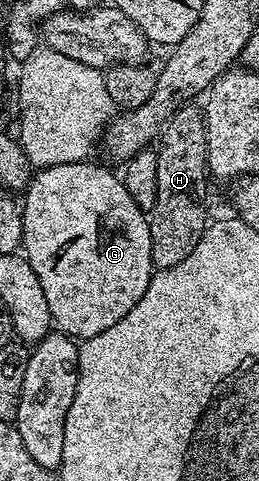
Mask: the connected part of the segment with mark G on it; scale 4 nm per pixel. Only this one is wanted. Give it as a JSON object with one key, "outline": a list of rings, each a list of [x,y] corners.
{"outline":[[[87,159],[85,161],[77,161],[76,163],[60,163],[53,165],[47,169],[37,170],[30,178],[30,184],[24,190],[24,197],[26,197],[26,205],[21,206],[22,211],[22,244],[21,248],[24,250],[24,256],[27,263],[32,267],[32,271],[36,271],[36,279],[40,279],[40,287],[44,287],[44,299],[48,299],[48,311],[50,312],[50,320],[61,332],[65,333],[71,339],[85,339],[92,335],[100,335],[100,331],[108,331],[108,327],[112,327],[112,323],[120,323],[120,319],[124,319],[124,315],[128,315],[128,311],[132,311],[132,307],[136,307],[136,303],[140,303],[140,295],[144,295],[144,291],[148,291],[148,283],[150,277],[156,272],[154,264],[152,263],[152,235],[150,234],[150,219],[141,207],[136,203],[136,199],[132,199],[132,195],[128,195],[128,187],[125,180],[121,176],[118,177],[110,169],[105,169],[102,165],[93,165],[93,160]]]}

